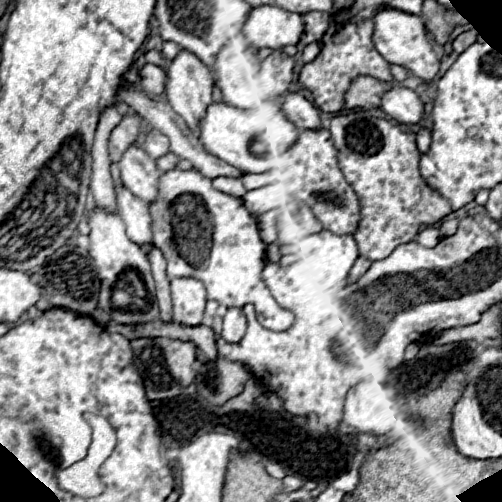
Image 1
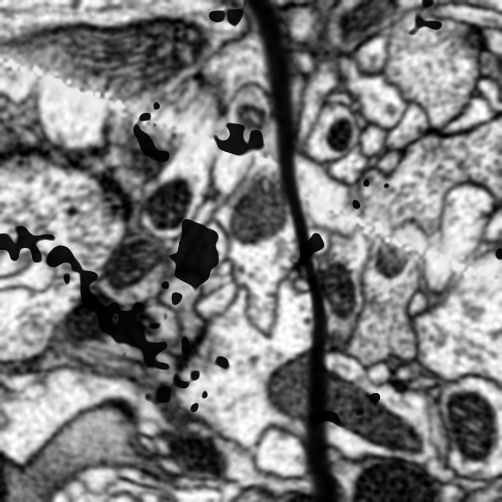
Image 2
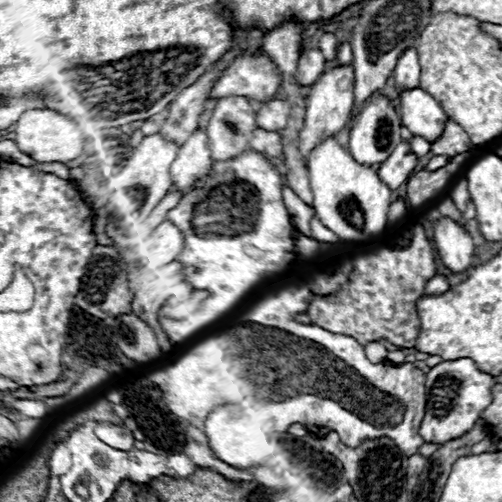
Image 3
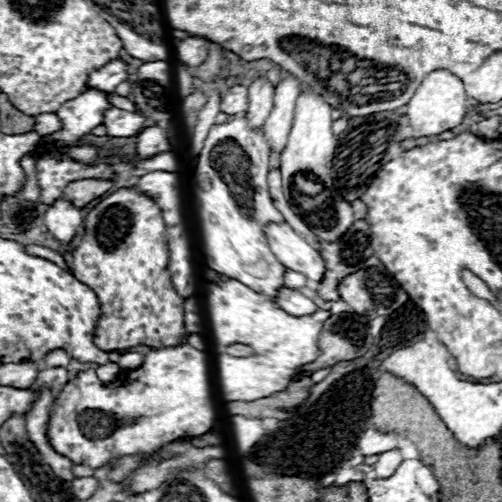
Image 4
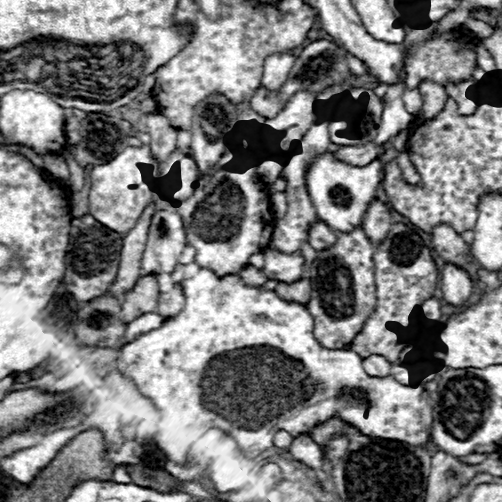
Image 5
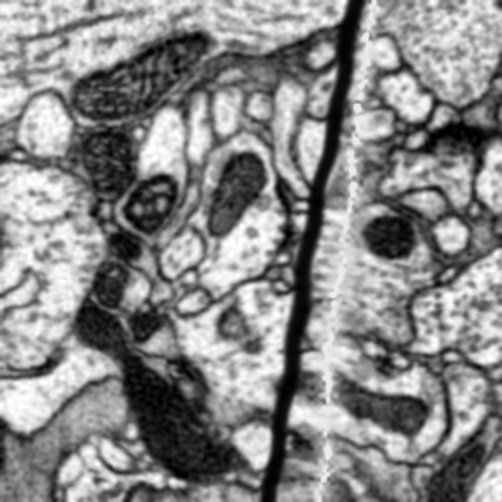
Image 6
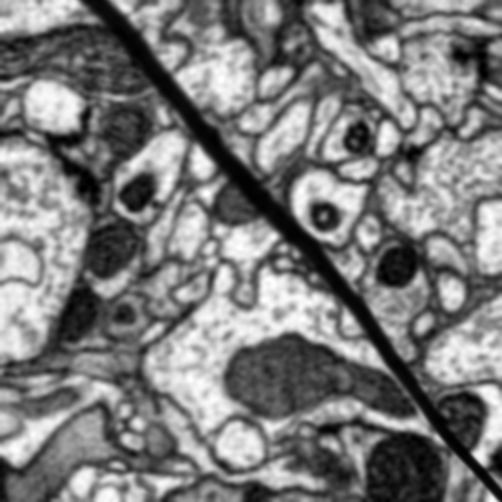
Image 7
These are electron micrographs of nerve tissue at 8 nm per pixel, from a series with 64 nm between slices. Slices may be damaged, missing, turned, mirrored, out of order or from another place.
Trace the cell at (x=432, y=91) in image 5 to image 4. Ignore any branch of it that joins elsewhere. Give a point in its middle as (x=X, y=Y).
(x=46, y=124)

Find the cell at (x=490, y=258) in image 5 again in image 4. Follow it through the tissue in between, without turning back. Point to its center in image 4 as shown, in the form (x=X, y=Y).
(x=1, y=174)

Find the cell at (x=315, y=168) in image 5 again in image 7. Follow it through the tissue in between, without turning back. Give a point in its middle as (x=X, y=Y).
(x=324, y=208)

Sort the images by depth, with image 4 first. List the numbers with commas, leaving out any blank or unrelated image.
4, 6, 1, 3, 2, 7, 5

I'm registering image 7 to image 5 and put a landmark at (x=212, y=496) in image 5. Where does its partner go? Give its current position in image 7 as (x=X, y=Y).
(x=215, y=480)

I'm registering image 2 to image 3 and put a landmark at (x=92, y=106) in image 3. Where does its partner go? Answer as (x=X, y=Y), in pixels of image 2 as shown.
(x=106, y=78)

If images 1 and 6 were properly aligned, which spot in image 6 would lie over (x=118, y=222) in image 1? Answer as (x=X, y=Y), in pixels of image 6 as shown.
(x=181, y=143)

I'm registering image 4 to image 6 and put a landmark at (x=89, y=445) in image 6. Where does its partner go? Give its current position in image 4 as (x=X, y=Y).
(x=411, y=460)

